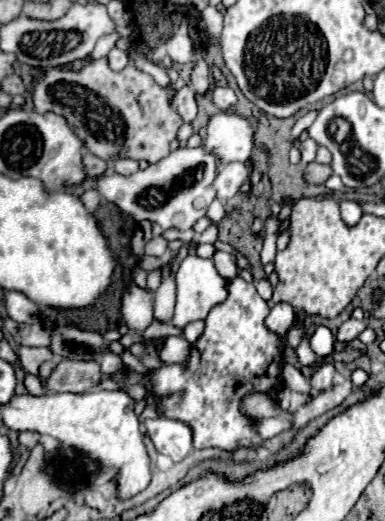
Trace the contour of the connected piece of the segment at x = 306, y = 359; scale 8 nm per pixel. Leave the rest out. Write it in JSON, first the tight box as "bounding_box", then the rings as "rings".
{"bounding_box":[298,337,318,365],"rings":[[[304,337],[304,339],[302,339],[302,343],[298,345],[298,359],[300,359],[300,363],[302,363],[302,365],[314,365],[314,363],[318,361],[316,353],[314,353],[314,351],[312,351],[312,347],[310,347],[308,337]]]}

